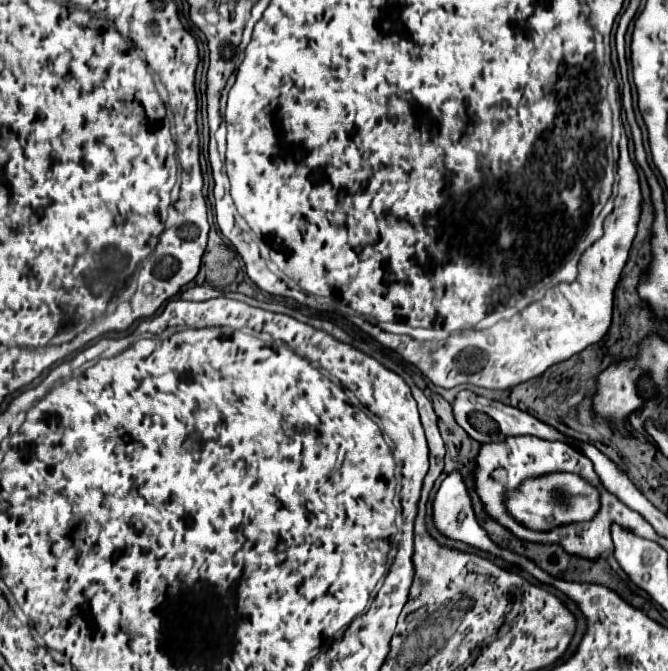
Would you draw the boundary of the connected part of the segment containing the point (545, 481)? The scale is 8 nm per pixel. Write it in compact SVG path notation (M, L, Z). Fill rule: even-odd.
M546 474L542 478L528 478L522 482L514 494L506 500L506 506L514 518L520 518L518 522L536 528L536 530L550 530L550 526L558 526L560 522L582 522L594 518L600 502L598 502L598 490L584 482L576 474Z

